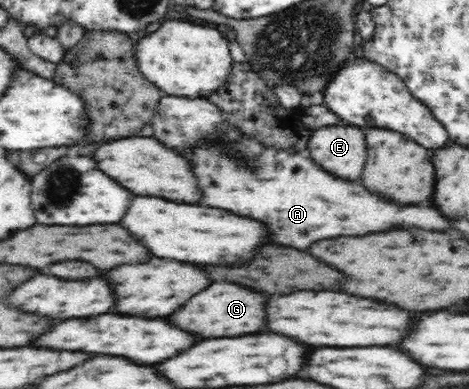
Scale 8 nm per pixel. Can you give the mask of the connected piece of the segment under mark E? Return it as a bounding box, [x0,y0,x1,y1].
[309,127,365,179]

